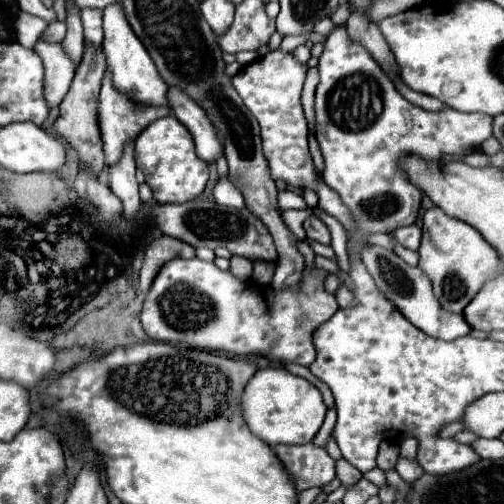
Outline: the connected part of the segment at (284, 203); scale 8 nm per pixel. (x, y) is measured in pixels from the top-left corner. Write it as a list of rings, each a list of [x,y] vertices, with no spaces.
[[[279,191],[278,193],[278,205],[281,209],[306,209],[307,205],[303,201],[303,197],[295,191]]]

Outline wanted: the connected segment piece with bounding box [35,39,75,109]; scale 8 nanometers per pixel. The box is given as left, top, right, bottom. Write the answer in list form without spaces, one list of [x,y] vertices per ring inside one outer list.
[[[39,39],[35,45],[35,51],[41,55],[41,59],[45,63],[43,95],[45,95],[49,109],[53,109],[63,101],[63,97],[69,91],[69,85],[75,75],[73,61],[65,55],[65,51],[59,43],[45,43]]]

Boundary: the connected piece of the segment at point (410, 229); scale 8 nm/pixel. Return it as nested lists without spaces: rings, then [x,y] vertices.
[[[415,223],[395,229],[395,237],[407,249],[419,249],[419,245],[421,245],[421,229]]]

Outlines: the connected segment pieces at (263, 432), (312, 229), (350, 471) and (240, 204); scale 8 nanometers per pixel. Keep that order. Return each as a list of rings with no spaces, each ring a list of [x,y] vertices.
[[[285,367],[259,369],[245,385],[241,397],[241,415],[251,433],[275,447],[279,443],[305,445],[311,443],[319,427],[323,425],[327,407],[321,399],[321,391],[303,377],[289,373]]]
[[[315,215],[309,217],[309,219],[303,223],[303,229],[305,229],[305,233],[307,233],[309,239],[319,241],[319,243],[323,243],[323,245],[329,245],[329,243],[331,243],[331,233],[329,233],[327,225],[325,225],[319,217],[315,217]]]
[[[337,459],[337,461],[335,461],[335,469],[337,469],[337,477],[339,477],[341,483],[347,485],[347,487],[355,485],[355,483],[361,479],[361,473],[359,473],[349,461],[345,461],[345,459]]]
[[[229,175],[221,177],[217,181],[217,185],[213,187],[213,195],[215,195],[215,201],[219,205],[225,205],[225,207],[235,207],[235,209],[243,209],[245,207],[245,199],[243,199],[243,193],[239,191],[237,183],[231,181]]]

